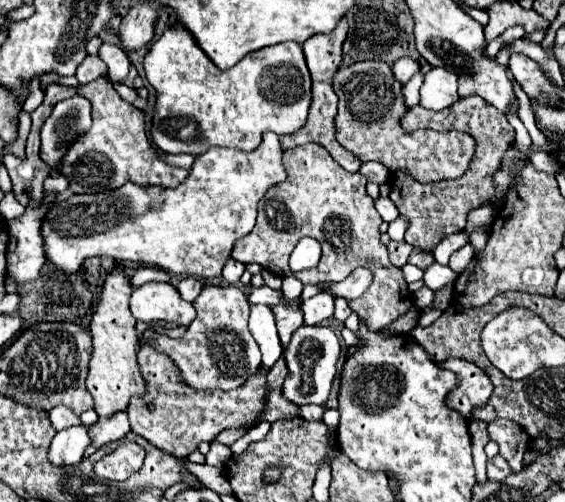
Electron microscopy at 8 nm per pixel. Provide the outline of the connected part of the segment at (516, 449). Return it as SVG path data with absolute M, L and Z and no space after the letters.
M497 418L487 424L489 438L499 444L499 454L509 462L511 472L523 470L523 454L531 446L529 434L513 420Z

